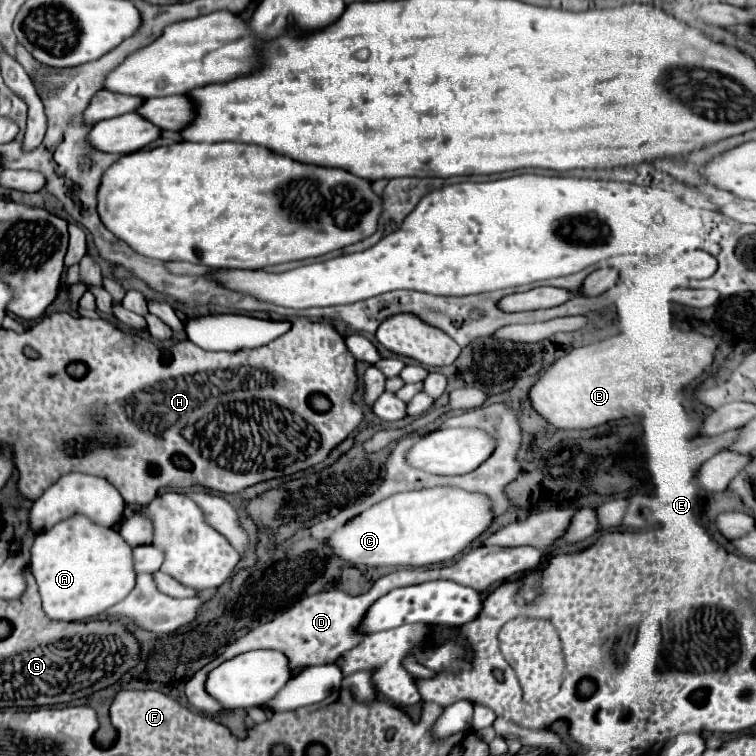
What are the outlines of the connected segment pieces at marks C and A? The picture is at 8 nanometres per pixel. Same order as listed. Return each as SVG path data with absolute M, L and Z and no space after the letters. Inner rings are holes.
M436 486L394 494L348 520L326 542L336 556L354 566L428 566L464 552L494 520L486 494Z
M76 514L62 522L58 522L52 530L40 532L32 546L32 562L30 570L38 582L42 604L46 616L54 620L88 620L102 612L106 612L110 606L124 600L132 588L136 586L136 572L134 572L134 560L132 560L132 546L112 528L104 528L90 518Z

